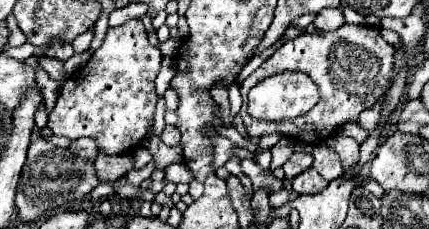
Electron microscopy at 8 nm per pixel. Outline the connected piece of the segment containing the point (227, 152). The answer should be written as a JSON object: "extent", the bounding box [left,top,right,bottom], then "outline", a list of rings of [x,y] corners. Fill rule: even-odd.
{"extent":[206,126,238,169],"outline":[[[211,126],[207,127],[206,132],[213,140],[214,160],[212,167],[218,169],[234,155],[234,151],[238,146],[226,137],[216,133],[215,129]]]}

